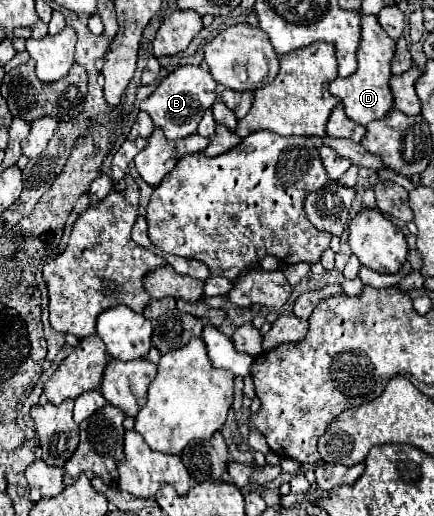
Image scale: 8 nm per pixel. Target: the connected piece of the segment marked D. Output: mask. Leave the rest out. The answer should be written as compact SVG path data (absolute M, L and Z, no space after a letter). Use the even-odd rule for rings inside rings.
M362 16L362 40L358 48L358 70L348 78L336 78L330 82L330 94L342 100L344 112L356 124L368 126L372 120L386 118L392 110L392 90L390 90L390 64L394 56L396 42L382 30L376 16Z

